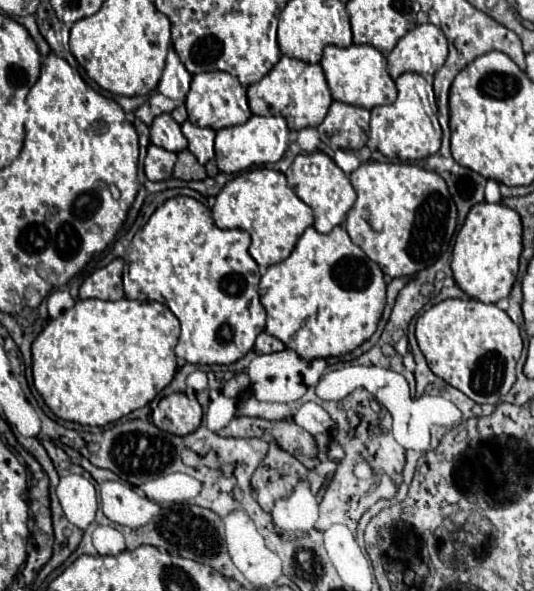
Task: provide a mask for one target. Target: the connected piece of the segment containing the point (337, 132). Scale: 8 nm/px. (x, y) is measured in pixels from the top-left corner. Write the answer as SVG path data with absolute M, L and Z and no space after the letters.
M333 102L325 120L319 124L319 136L321 140L331 146L331 148L339 148L339 150L359 150L365 146L367 136L369 136L369 110L367 108L357 108L345 102Z

